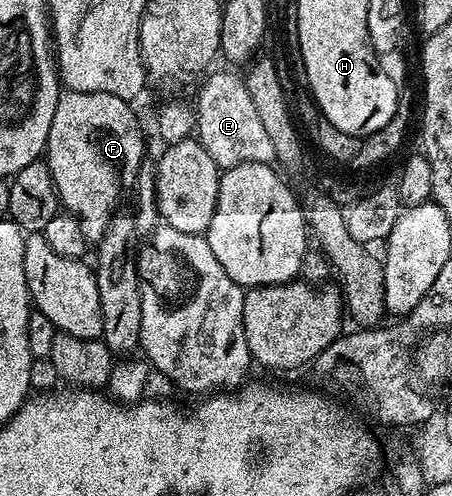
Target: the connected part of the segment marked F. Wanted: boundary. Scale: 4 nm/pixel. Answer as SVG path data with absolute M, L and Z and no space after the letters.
M60 91L57 98L57 110L53 110L53 126L49 126L49 138L45 149L45 163L51 183L59 195L60 205L81 222L81 232L89 242L97 242L115 219L115 206L123 187L134 181L139 165L144 163L143 132L139 129L139 120L135 117L132 105L128 101L104 92Z

